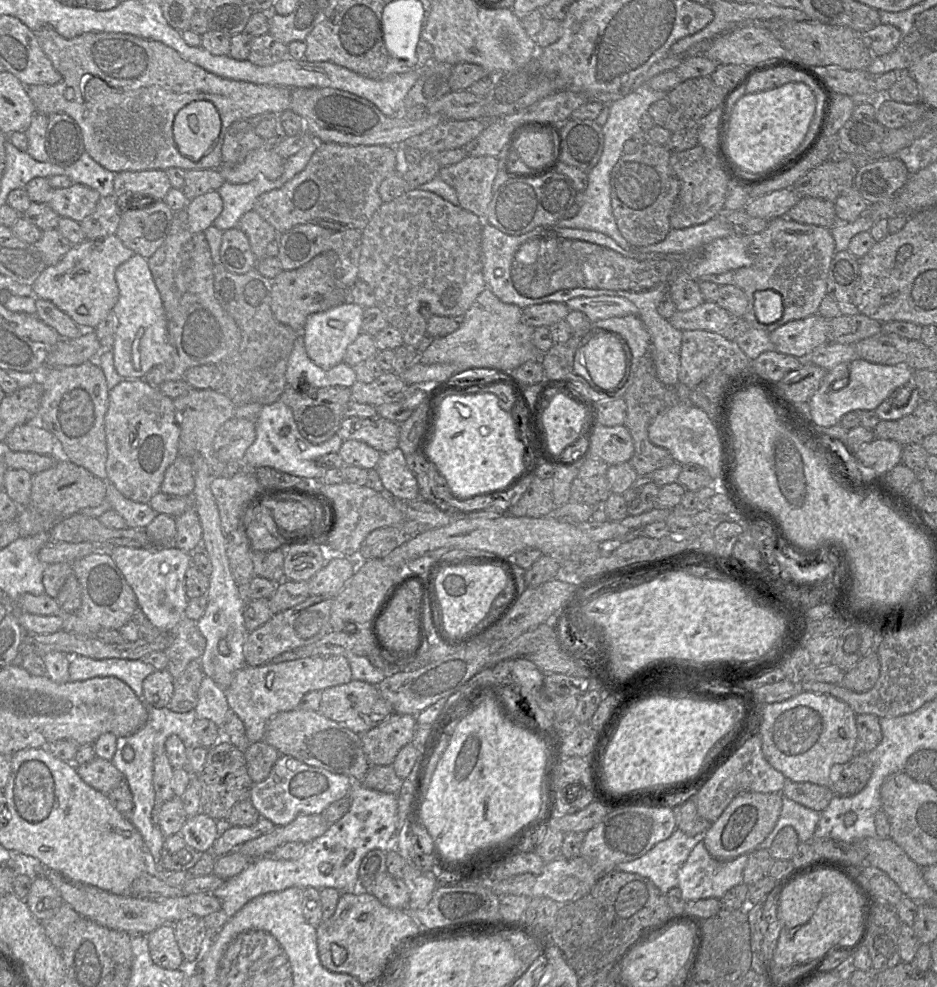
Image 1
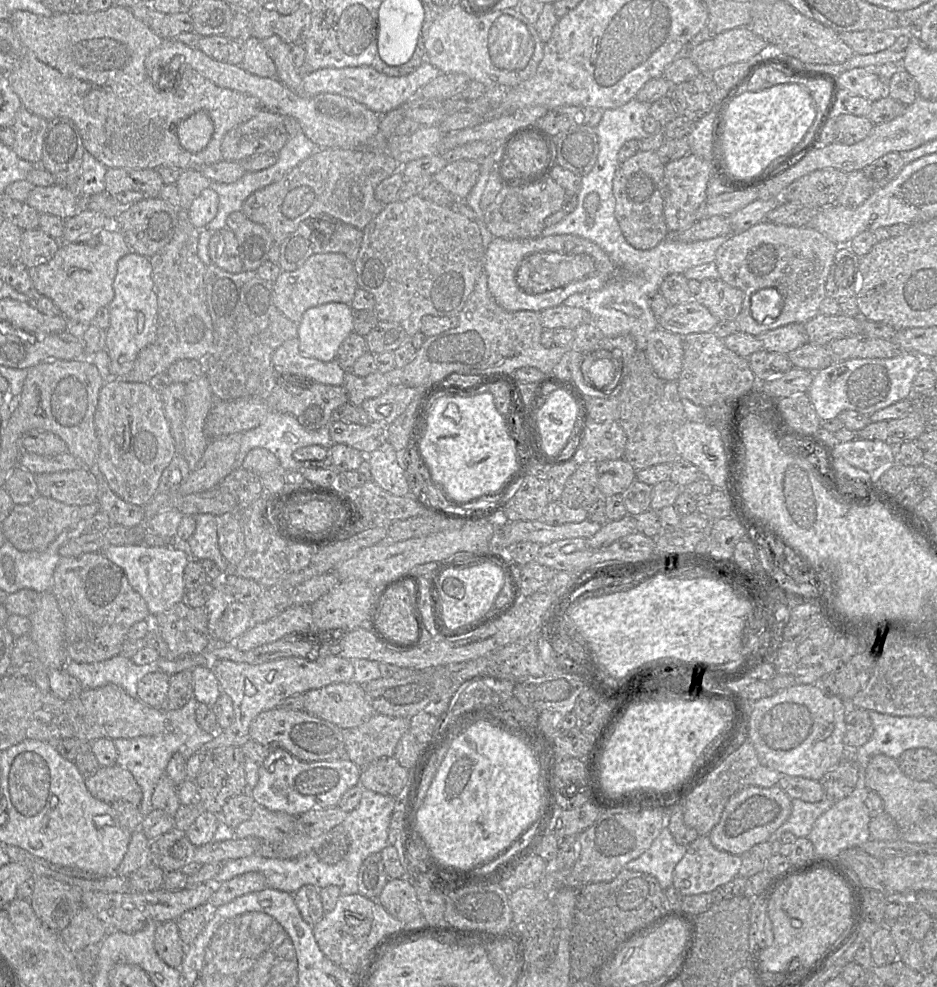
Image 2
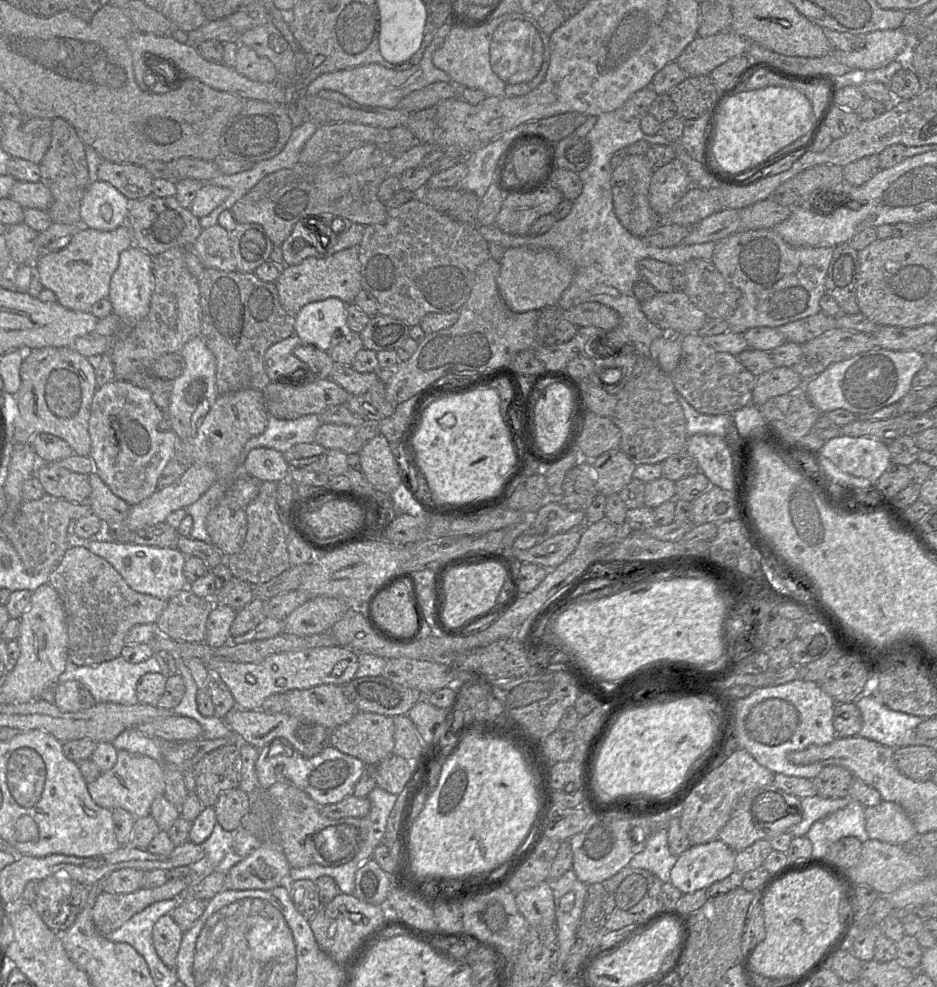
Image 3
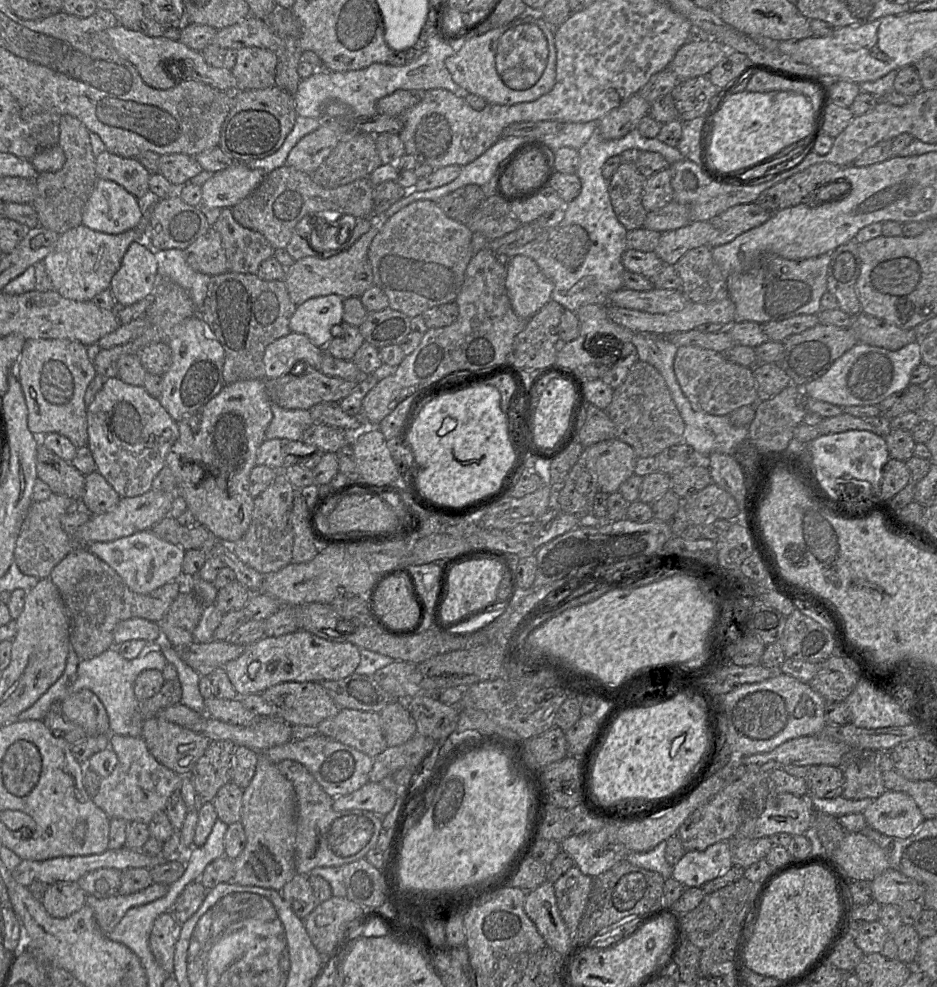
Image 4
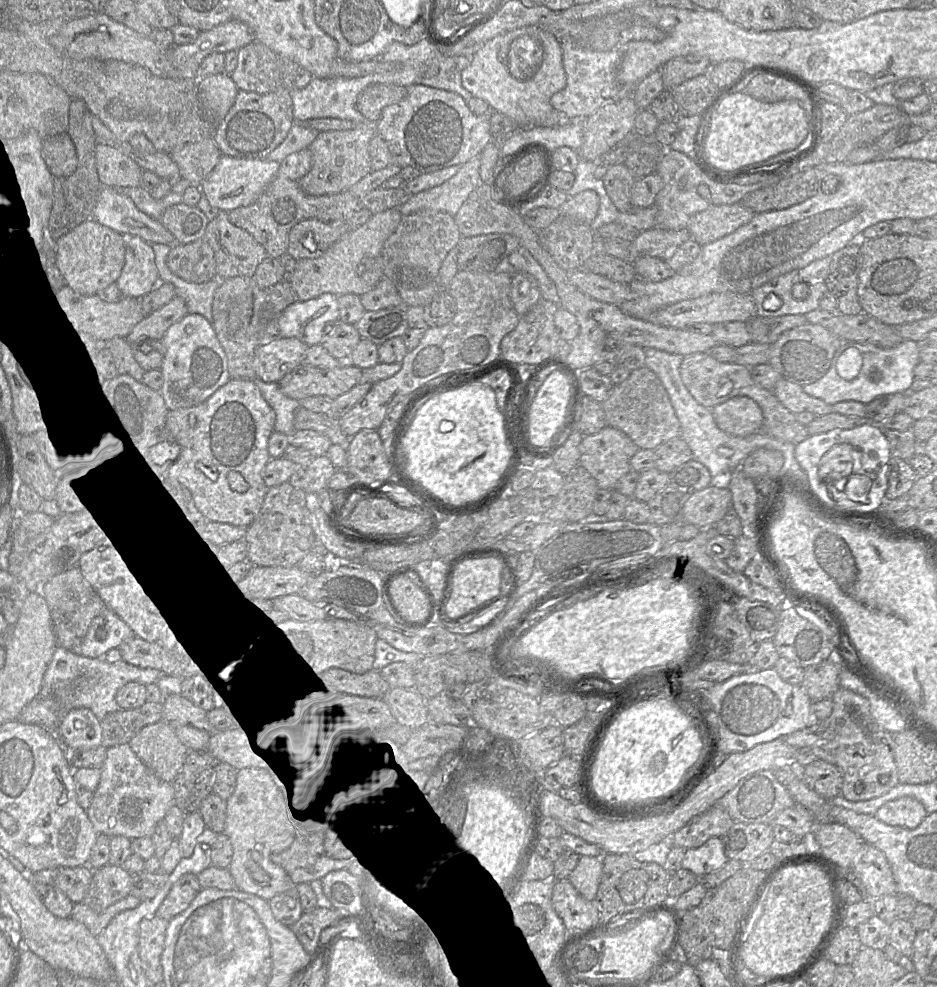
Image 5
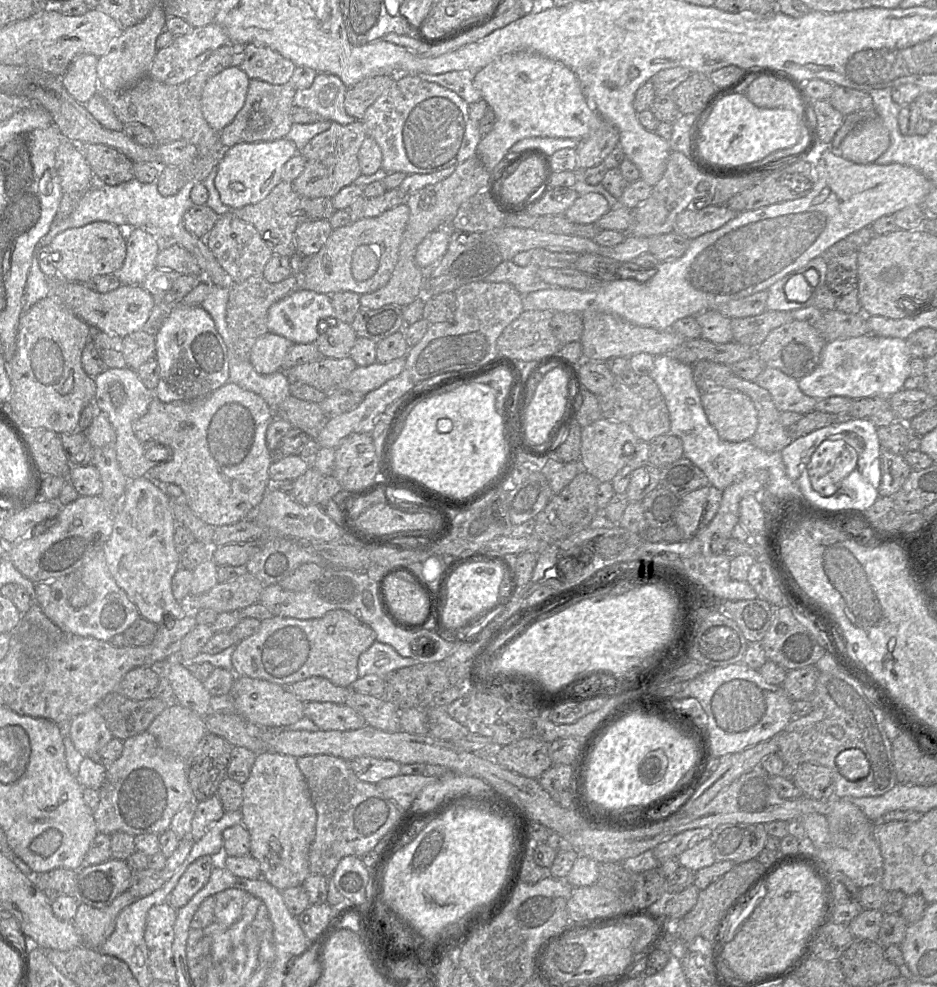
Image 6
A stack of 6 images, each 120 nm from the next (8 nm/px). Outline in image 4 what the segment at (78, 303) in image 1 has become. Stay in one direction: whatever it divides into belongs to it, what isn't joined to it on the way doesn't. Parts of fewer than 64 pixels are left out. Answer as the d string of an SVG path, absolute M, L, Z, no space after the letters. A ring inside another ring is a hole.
M147 183L147 195L146 198L140 200L141 202L141 220L139 224L126 232L117 235L110 235L93 231L83 225L79 225L67 232L62 233L53 250L44 258L43 264L46 273L51 281L53 290L58 292L62 297L74 301L84 302L91 301L97 294L104 290L110 289L110 283L113 276L118 271L123 256L127 249L133 242L145 242L147 243L147 227L151 220L151 204L156 200L148 195L148 183Z

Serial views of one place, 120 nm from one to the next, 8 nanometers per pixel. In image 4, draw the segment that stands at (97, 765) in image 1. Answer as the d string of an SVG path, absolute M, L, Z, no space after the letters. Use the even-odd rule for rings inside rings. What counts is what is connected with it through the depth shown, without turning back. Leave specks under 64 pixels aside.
M109 735L109 747L117 756L117 764L110 775L101 779L92 802L109 818L148 824L156 813L165 809L171 795L180 789L182 776L159 763L141 736Z

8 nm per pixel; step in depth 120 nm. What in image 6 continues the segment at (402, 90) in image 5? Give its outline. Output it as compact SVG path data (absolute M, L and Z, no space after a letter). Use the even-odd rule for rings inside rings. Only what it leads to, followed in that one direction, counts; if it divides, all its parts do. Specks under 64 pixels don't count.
M397 75L370 76L348 87L344 96L344 107L356 120L363 119L366 110L389 88Z

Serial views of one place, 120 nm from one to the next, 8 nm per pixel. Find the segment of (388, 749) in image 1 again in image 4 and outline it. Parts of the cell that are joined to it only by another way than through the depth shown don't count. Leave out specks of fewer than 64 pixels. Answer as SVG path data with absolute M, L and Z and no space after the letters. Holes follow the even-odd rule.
M340 709L337 715L325 719L317 726L320 735L350 746L372 758L385 751L388 747L381 727L378 712L365 712L356 709Z

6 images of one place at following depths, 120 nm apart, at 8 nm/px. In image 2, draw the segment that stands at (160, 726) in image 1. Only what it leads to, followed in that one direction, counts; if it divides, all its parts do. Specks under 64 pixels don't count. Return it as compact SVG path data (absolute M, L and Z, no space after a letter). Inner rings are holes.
M193 695L180 709L164 711L169 722L169 730L162 734L113 740L117 749L115 764L130 771L142 789L143 797L138 807L143 816L152 809L151 798L153 791L161 776L166 773L171 757L179 752L187 759L198 752L203 744L214 738L215 733L204 731L197 723L195 715L197 704L198 702Z

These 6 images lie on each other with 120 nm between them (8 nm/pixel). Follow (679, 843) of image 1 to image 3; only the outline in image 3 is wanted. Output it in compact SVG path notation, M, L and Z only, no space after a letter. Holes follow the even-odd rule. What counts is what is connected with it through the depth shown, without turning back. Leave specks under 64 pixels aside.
M659 827L650 836L645 848L633 856L628 866L652 872L666 883L670 882L670 872L678 857L669 850L667 828Z

